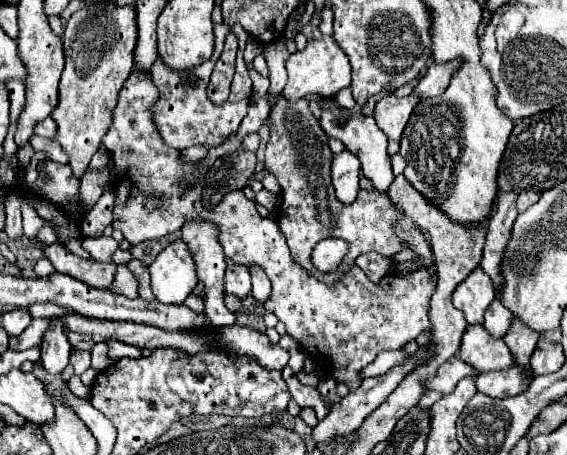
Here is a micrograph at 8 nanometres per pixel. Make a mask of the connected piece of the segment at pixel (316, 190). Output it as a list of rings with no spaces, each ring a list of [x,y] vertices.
[[[280,99],[270,111],[268,127],[270,127],[270,141],[266,145],[266,171],[272,173],[282,187],[280,211],[284,215],[280,215],[278,227],[284,233],[296,263],[308,269],[318,281],[336,283],[338,271],[324,273],[318,271],[312,263],[312,249],[322,239],[342,237],[344,241],[348,241],[348,255],[344,257],[344,273],[348,273],[348,269],[354,265],[354,259],[362,253],[376,251],[384,257],[392,257],[394,253],[404,249],[404,245],[392,231],[394,219],[398,219],[402,213],[392,205],[392,201],[386,195],[375,190],[360,189],[352,205],[340,205],[336,201],[330,179],[332,151],[326,143],[326,133],[320,129],[318,119],[310,113],[306,99],[296,103]]]

